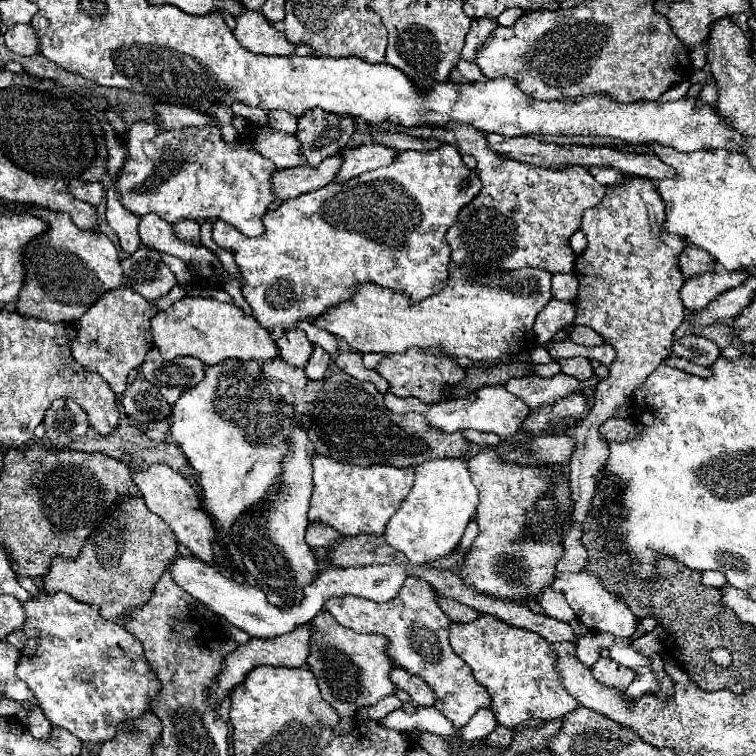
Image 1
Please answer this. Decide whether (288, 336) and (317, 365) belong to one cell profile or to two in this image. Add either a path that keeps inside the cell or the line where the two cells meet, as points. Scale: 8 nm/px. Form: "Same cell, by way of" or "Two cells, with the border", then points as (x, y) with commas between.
Two cells, with the border (304, 368), (307, 365), (307, 362), (309, 361), (311, 354), (313, 353), (314, 345)

